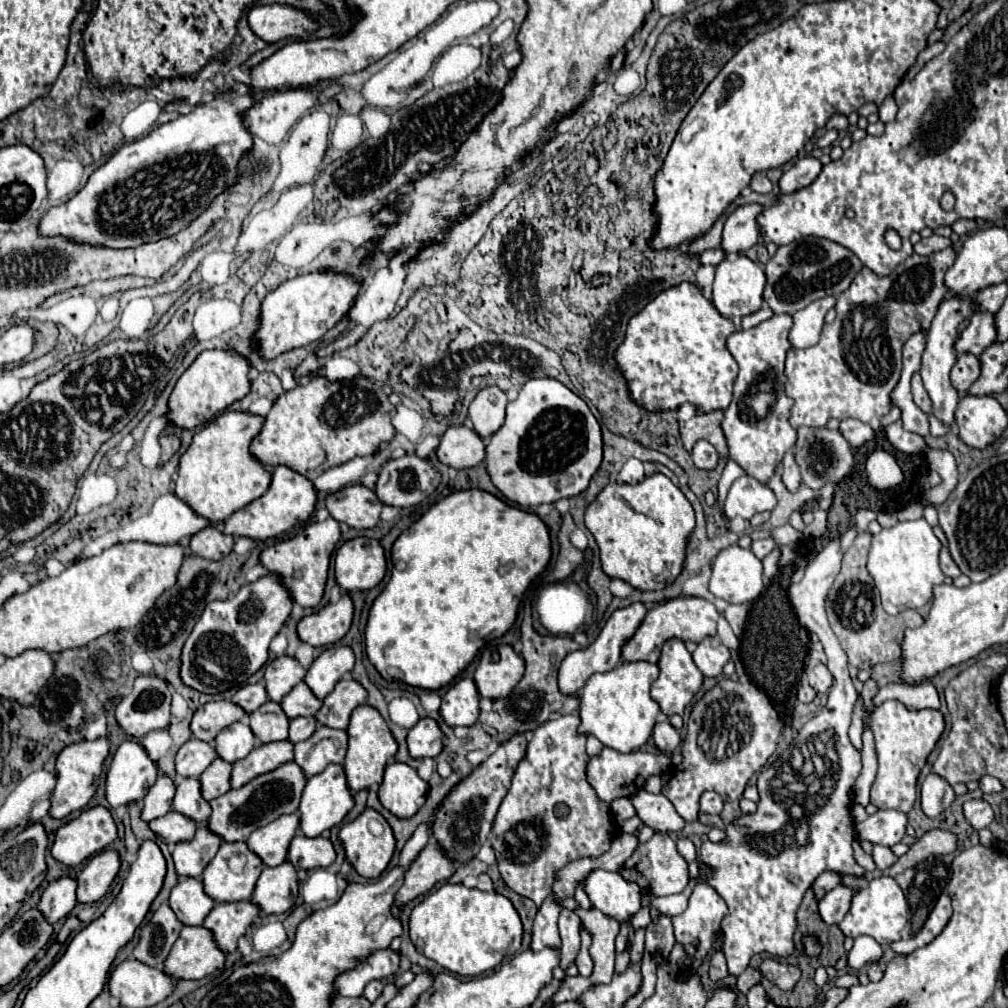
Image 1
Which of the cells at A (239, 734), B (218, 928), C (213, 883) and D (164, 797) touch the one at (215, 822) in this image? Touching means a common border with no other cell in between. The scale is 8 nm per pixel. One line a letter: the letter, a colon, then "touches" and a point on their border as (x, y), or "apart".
A: apart
B: apart
C: touches (234, 842)
D: apart

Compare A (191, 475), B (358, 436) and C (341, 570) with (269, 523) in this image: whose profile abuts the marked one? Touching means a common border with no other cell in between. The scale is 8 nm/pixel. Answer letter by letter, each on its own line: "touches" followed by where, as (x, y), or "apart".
A: touches (255, 498)
B: touches (294, 470)
C: apart

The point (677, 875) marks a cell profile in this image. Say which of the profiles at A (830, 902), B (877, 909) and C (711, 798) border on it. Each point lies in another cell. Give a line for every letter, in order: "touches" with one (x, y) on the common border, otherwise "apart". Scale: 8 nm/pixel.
A: apart
B: apart
C: apart

